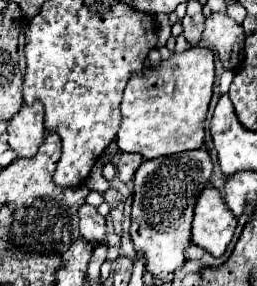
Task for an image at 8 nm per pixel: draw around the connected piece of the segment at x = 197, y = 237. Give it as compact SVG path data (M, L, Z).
M207 187L201 191L193 225L191 225L191 241L213 257L221 257L231 243L235 233L235 215L227 209L221 193L215 187Z

